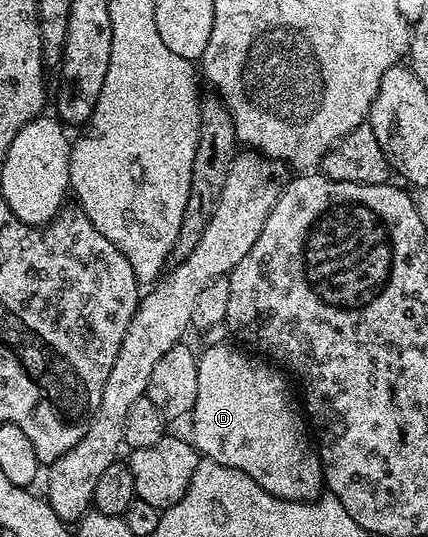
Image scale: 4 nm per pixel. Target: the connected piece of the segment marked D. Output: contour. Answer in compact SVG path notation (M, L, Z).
M212 346L199 355L198 400L190 415L193 420L190 441L204 458L246 472L246 476L266 488L266 492L280 499L313 501L323 491L324 469L319 453L314 449L301 403L297 395L296 398L292 395L292 386L284 379L285 371L269 364L263 357L255 357L232 346Z

